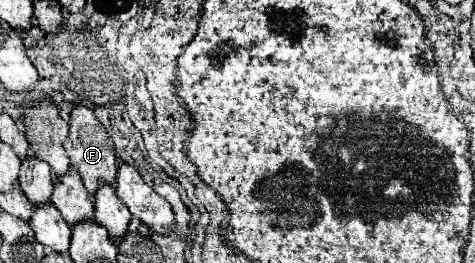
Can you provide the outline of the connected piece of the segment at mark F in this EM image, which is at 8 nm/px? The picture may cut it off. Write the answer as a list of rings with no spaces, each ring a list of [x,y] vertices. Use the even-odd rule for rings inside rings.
[[[75,106],[75,110],[71,112],[71,120],[69,120],[69,136],[65,140],[65,150],[67,150],[67,156],[71,160],[71,170],[75,170],[89,196],[95,194],[97,186],[99,186],[99,180],[107,182],[109,186],[115,186],[115,176],[117,176],[117,150],[113,146],[113,140],[109,136],[109,132],[103,128],[103,124],[97,120],[95,112],[87,106]]]

